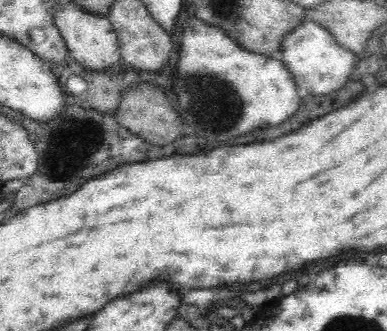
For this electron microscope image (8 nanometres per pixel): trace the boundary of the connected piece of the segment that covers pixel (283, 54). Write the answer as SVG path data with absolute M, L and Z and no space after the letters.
M307 18L303 19L299 25L294 26L282 36L278 46L278 57L285 65L285 68L291 73L296 84L296 91L301 97L307 93L327 94L341 88L347 82L356 63L353 51L339 45L336 38L328 30L325 30L323 26Z

